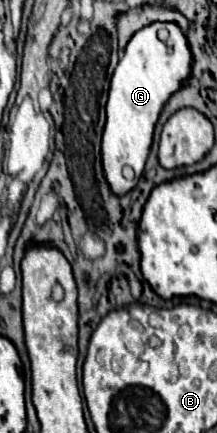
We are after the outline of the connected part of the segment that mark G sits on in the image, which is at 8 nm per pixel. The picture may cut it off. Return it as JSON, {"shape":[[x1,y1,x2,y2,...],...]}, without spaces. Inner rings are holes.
{"shape":[[156,21,142,27,128,41,122,59,112,75,110,95,106,103,106,127,102,133,102,165,106,181,114,193,128,193,140,179,152,145,154,125,166,101,184,87,192,73,194,57,188,37,174,21],[124,167,132,167,134,177,124,177]]}

